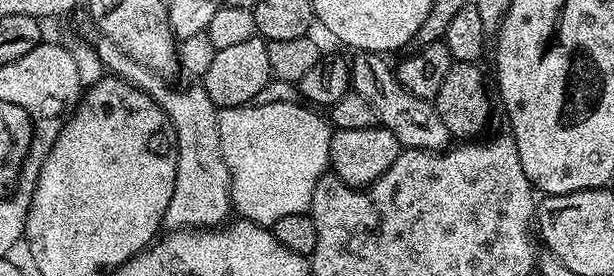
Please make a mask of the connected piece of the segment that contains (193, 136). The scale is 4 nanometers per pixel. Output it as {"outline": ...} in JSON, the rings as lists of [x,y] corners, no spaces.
{"outline":[[[100,39],[94,45],[98,59],[113,77],[141,89],[160,105],[160,110],[168,116],[172,130],[176,133],[176,178],[174,195],[170,195],[170,207],[166,207],[163,228],[168,231],[203,231],[209,227],[220,227],[229,220],[232,208],[232,180],[230,171],[222,159],[222,147],[218,135],[216,105],[206,95],[203,84],[192,83],[189,89],[175,89],[168,85],[169,78],[134,62],[123,54],[114,43]]]}

